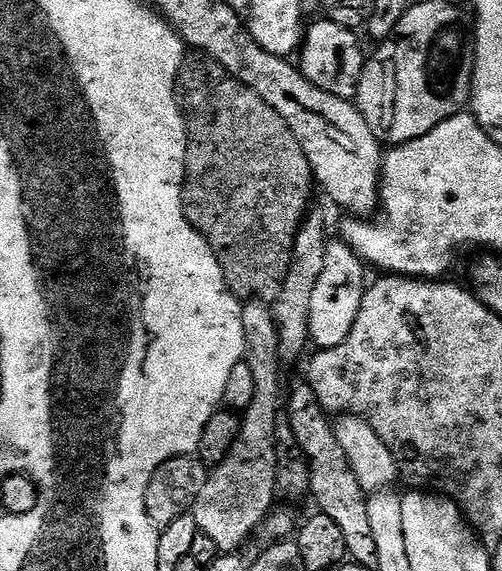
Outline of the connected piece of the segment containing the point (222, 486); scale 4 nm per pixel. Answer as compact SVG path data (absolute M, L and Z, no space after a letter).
M252 299L244 302L241 310L243 315L243 331L245 332L245 355L243 360L251 367L251 372L255 374L255 399L251 399L251 407L247 407L243 410L243 416L241 417L241 430L239 431L239 439L231 447L231 451L222 459L217 465L212 466L207 483L203 487L203 492L199 495L199 499L195 503L192 514L197 524L198 530L203 535L208 535L219 548L222 553L235 553L237 550L243 548L244 545L250 544L251 538L257 532L257 526L263 523L263 519L274 508L275 502L273 497L278 496L277 491L277 426L279 424L279 418L283 413L283 389L281 393L281 369L283 370L283 362L277 352L279 351L279 335L277 334L277 324L273 321L273 310L264 301L255 301Z

